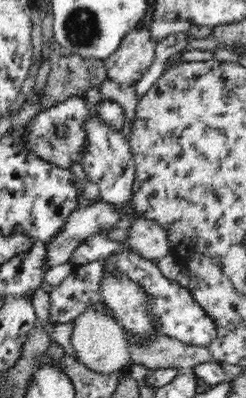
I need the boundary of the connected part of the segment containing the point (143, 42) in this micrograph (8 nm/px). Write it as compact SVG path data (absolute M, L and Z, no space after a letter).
M133 28L126 40L122 40L122 46L110 58L102 61L107 80L121 88L134 88L152 65L156 46L156 42L151 39L151 31Z

